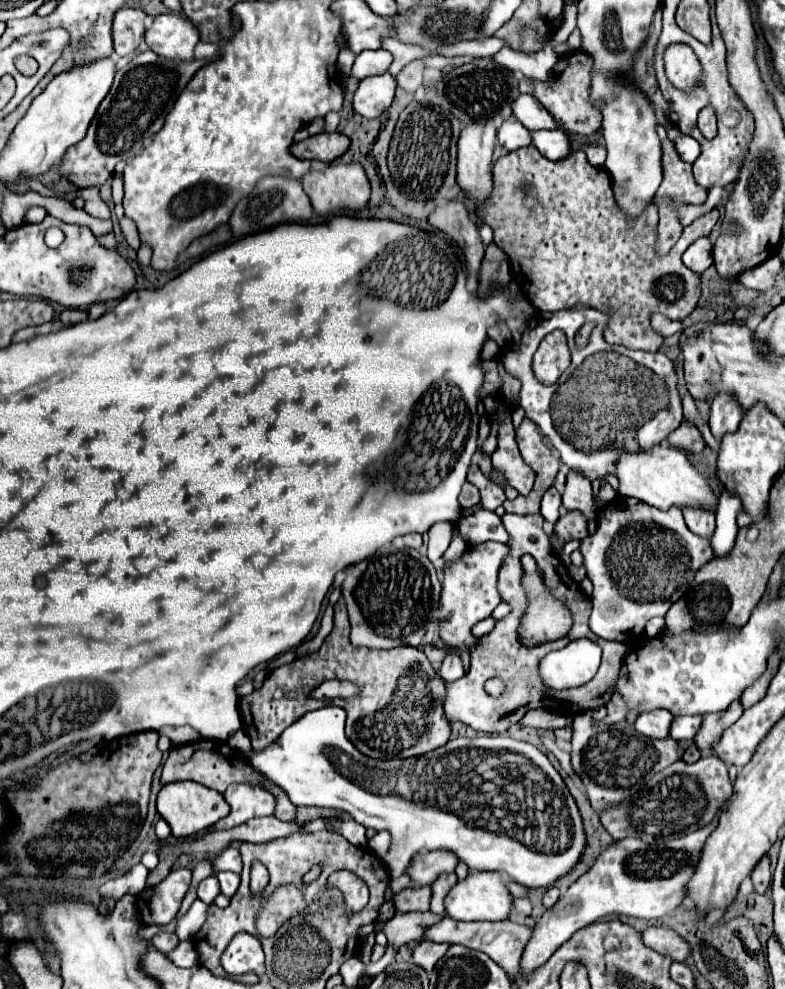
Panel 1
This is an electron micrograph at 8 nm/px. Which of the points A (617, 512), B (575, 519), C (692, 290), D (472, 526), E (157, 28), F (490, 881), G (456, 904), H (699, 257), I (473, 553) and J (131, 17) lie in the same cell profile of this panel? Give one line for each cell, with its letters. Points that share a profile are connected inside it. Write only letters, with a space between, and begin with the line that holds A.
A
B
C
D
E
F G
H
I
J

